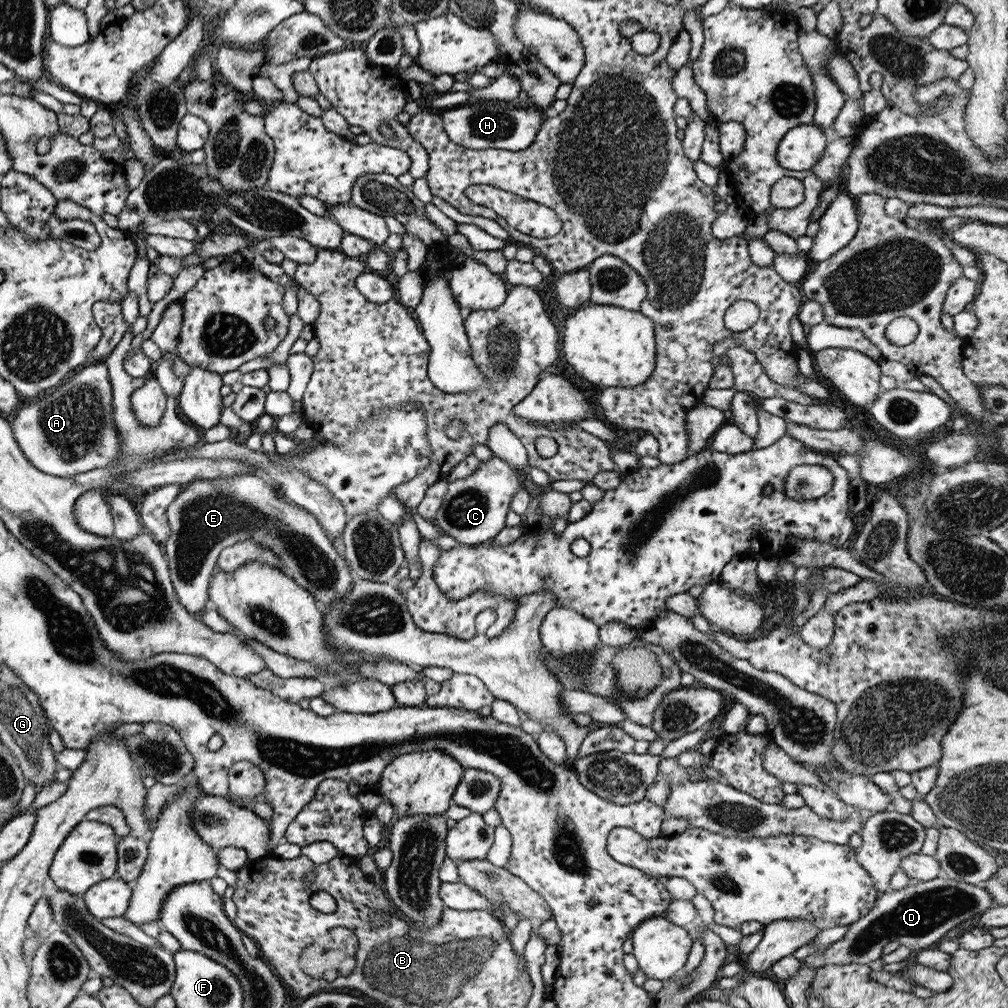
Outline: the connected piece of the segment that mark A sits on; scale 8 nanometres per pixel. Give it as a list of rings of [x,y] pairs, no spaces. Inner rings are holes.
[[[103,360],[89,363],[62,382],[55,391],[46,393],[31,404],[18,406],[14,417],[10,417],[9,426],[15,442],[24,457],[43,474],[73,478],[77,474],[105,467],[117,459],[119,453],[119,434],[113,426],[113,408],[111,406],[111,384],[107,376],[107,366]]]

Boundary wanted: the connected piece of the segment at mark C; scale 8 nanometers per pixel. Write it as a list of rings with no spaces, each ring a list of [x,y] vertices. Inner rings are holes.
[[[491,454],[490,459],[486,462],[479,462],[477,468],[469,476],[449,482],[442,503],[439,505],[439,509],[435,511],[433,526],[437,526],[440,533],[451,536],[453,542],[460,545],[479,545],[490,542],[497,532],[505,526],[505,514],[509,508],[511,497],[517,493],[519,488],[522,488],[522,483],[519,482],[519,476],[515,471],[515,468],[511,468],[507,462],[503,462],[501,458]]]

